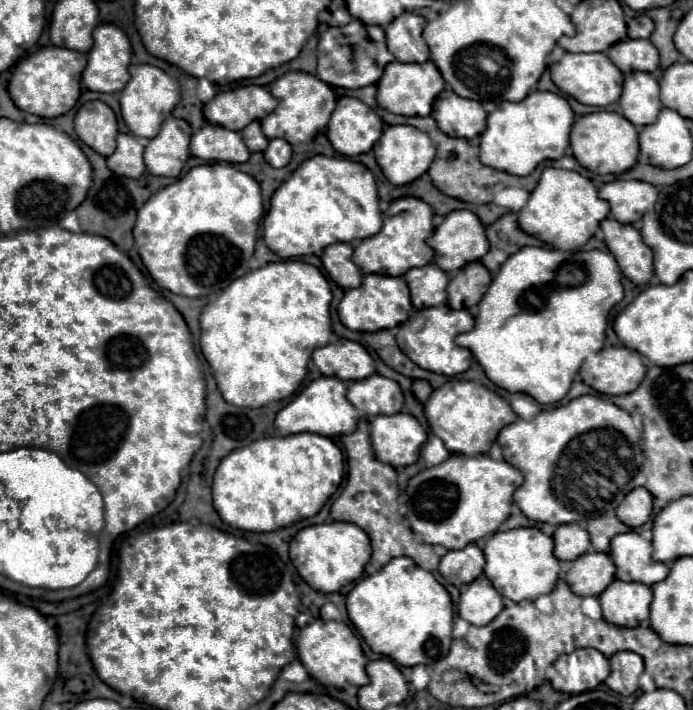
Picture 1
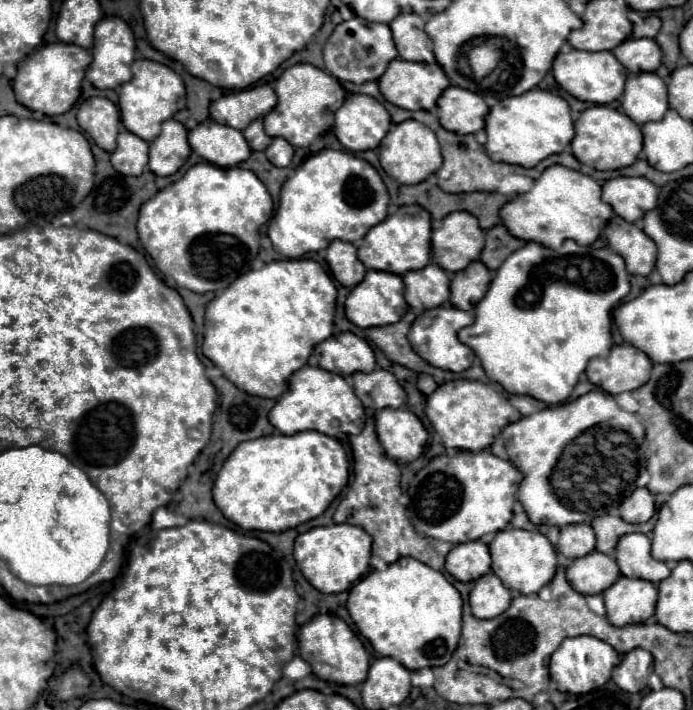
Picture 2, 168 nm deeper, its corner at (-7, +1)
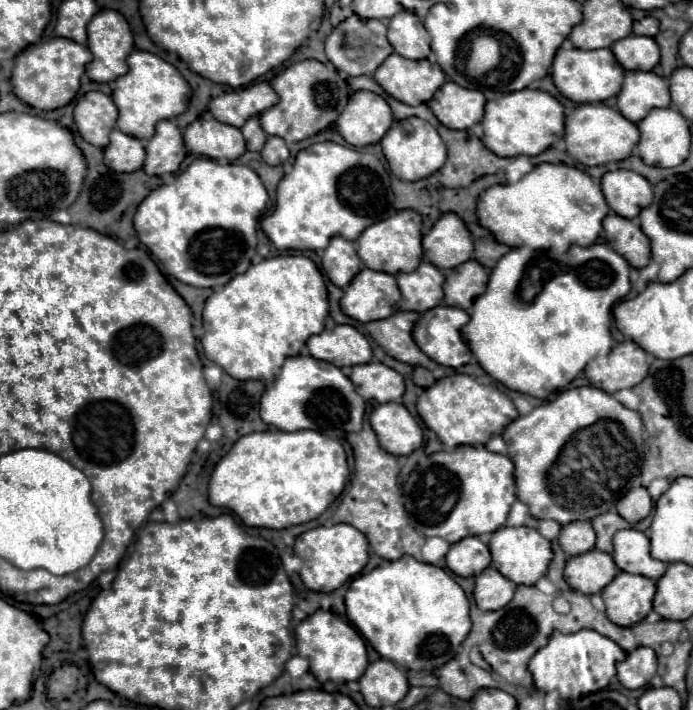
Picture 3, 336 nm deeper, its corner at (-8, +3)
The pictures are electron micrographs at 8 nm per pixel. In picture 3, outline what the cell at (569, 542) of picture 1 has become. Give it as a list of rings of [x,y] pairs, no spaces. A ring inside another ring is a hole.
[[[590,521],[584,523],[568,523],[562,527],[560,533],[560,547],[564,553],[572,555],[582,555],[584,551],[592,551],[596,543],[596,533],[592,531]]]

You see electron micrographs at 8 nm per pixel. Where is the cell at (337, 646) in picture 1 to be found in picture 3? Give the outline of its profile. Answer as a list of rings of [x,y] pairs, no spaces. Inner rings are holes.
[[[318,609],[316,613],[308,615],[300,625],[296,625],[294,635],[296,635],[298,655],[310,661],[310,673],[320,683],[326,683],[326,681],[346,683],[346,681],[356,681],[360,679],[360,675],[364,675],[368,665],[364,639],[350,623],[336,617],[334,613]]]

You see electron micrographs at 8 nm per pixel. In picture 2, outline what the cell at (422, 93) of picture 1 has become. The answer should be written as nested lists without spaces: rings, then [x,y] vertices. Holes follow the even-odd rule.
[[[393,59],[377,83],[387,101],[391,101],[393,105],[397,105],[401,109],[419,111],[419,109],[435,107],[435,101],[437,101],[439,93],[443,93],[443,89],[447,89],[449,79],[437,63],[429,65],[429,63],[411,63],[411,61],[403,61],[403,59]]]

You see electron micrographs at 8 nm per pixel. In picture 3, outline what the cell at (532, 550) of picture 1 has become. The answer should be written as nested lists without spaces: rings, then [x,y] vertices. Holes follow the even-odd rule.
[[[500,527],[490,541],[492,551],[492,565],[500,571],[506,579],[512,579],[516,585],[536,585],[540,577],[548,573],[548,565],[552,561],[552,547],[550,541],[544,539],[532,527]]]

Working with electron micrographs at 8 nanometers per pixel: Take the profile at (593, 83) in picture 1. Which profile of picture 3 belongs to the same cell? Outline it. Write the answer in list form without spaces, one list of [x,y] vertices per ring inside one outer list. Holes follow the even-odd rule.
[[[565,39],[552,63],[552,79],[558,91],[576,103],[602,103],[620,93],[624,69],[610,49],[582,51],[575,48],[569,39]]]

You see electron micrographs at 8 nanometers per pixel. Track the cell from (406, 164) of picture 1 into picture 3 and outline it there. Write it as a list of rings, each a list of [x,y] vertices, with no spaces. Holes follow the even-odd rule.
[[[410,117],[406,121],[394,123],[384,139],[380,141],[382,153],[390,165],[390,171],[404,181],[420,181],[432,173],[436,173],[446,161],[446,145],[440,139],[438,131],[420,117]]]

